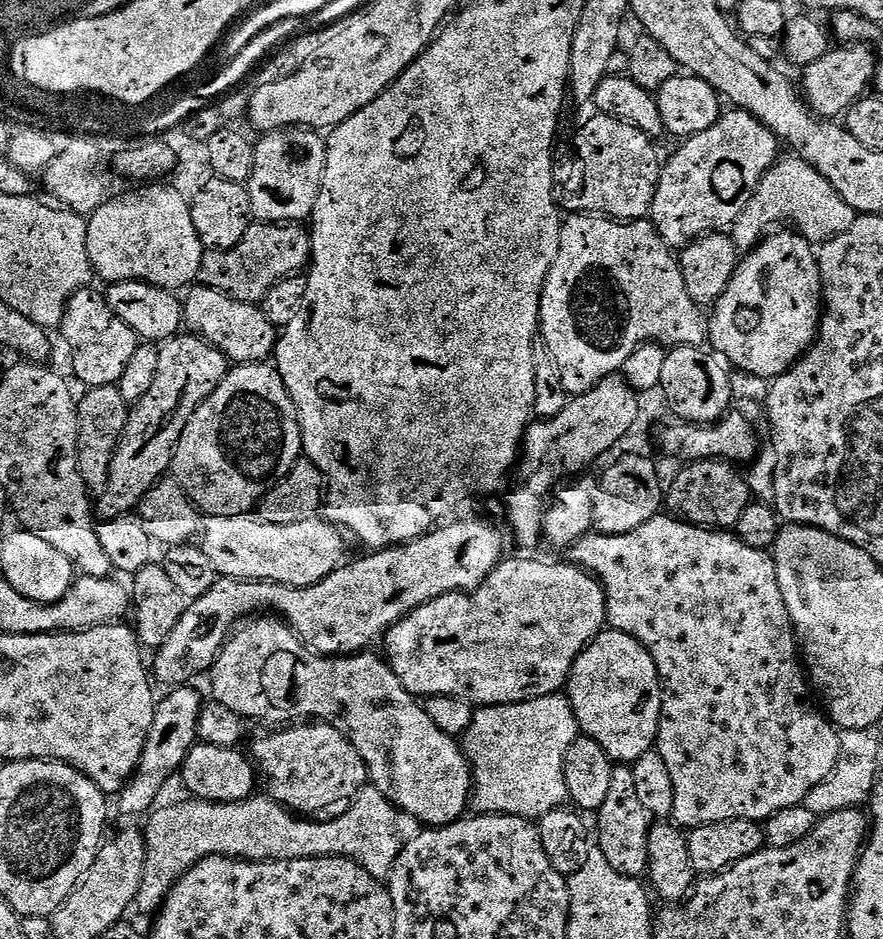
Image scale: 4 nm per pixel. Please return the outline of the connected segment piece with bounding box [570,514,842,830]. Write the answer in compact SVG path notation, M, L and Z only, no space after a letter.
M661 514L654 517L650 522L646 522L641 528L635 528L632 532L622 532L619 534L589 534L583 536L577 544L572 545L570 549L571 563L578 568L583 568L585 572L596 577L604 587L604 597L608 600L608 618L607 623L611 625L617 632L625 632L626 635L632 636L638 643L643 644L652 657L658 662L658 667L662 673L663 679L666 681L667 691L670 693L670 699L666 704L666 711L660 721L660 735L658 737L658 751L660 757L672 768L672 777L676 783L676 811L674 820L677 825L683 826L685 829L691 830L700 828L703 824L713 824L714 822L726 822L727 820L754 820L757 822L766 822L774 814L778 814L778 810L786 810L793 808L796 804L803 804L804 800L810 794L810 790L814 790L818 785L823 784L825 780L831 776L832 771L836 768L836 763L842 759L840 754L840 737L835 724L826 715L825 709L812 697L814 693L813 685L810 683L809 673L806 671L805 661L802 659L802 644L796 641L796 628L792 625L792 612L788 609L788 604L784 601L784 588L780 585L780 572L776 569L776 564L772 561L772 556L768 552L763 552L760 548L755 548L752 544L747 544L744 540L732 536L728 530L713 530L711 528L702 528L699 524L689 524L683 518L677 518L672 514Z

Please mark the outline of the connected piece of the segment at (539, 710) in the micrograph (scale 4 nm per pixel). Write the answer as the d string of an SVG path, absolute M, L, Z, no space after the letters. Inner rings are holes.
M564 694L521 704L477 707L462 747L474 769L474 800L480 803L479 811L537 818L563 809L564 800L569 799L564 777L566 750L570 750L577 735L576 709Z

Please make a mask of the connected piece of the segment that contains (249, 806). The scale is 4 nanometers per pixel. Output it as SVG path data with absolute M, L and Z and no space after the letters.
M372 786L347 805L348 812L336 816L333 820L324 820L319 824L316 818L301 818L297 813L287 809L283 804L276 803L271 798L256 800L249 798L239 800L236 804L213 804L207 800L189 799L189 804L176 804L173 808L157 807L151 813L146 839L148 841L148 858L144 881L140 893L136 895L135 907L144 912L159 913L163 903L168 898L173 886L181 880L199 860L208 856L231 856L237 860L314 860L321 856L342 856L345 860L353 860L362 866L376 880L387 881L392 872L398 854L422 831L419 820L409 812L396 807L387 795L375 792Z

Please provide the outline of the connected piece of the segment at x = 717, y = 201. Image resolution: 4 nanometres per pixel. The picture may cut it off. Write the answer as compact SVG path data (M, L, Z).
M725 111L710 130L687 137L663 165L650 220L673 250L683 249L709 232L731 229L754 198L764 175L777 163L776 151L782 144L776 133L749 112L731 111Z

